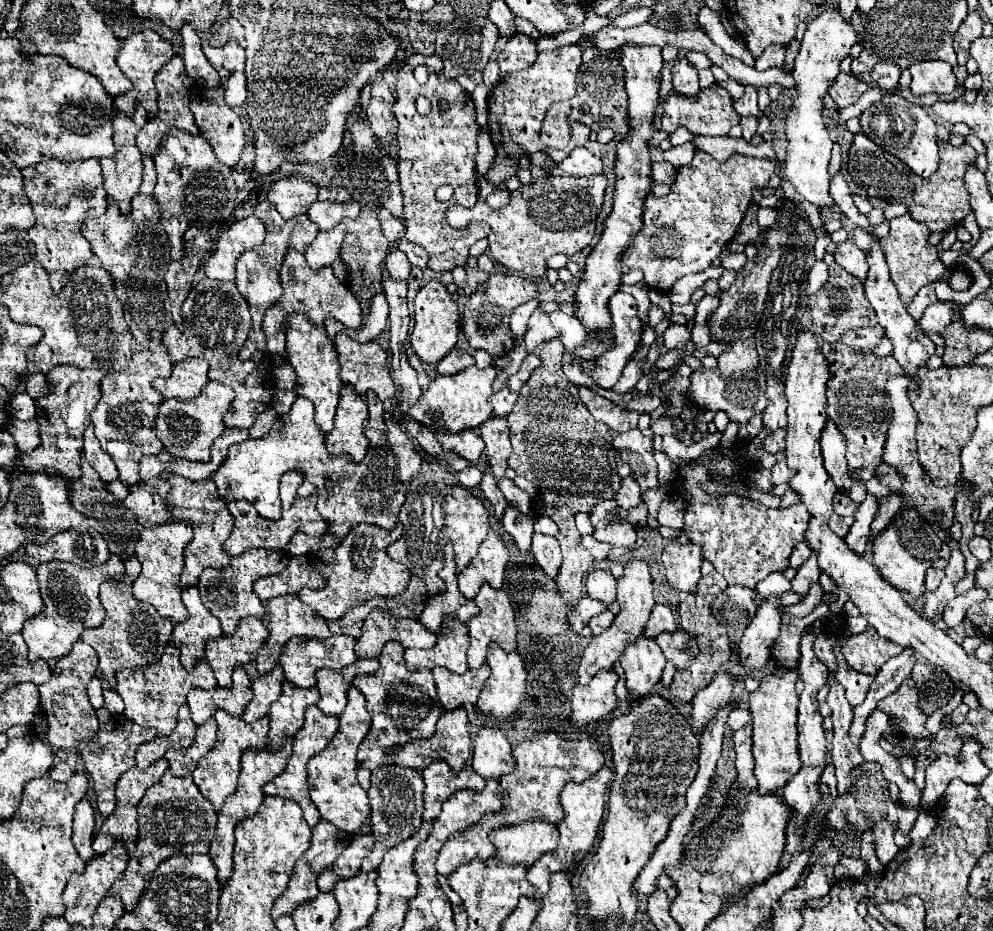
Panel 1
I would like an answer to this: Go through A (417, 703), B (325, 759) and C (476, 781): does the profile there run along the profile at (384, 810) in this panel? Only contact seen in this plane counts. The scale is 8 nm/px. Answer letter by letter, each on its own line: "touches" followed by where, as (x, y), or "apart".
A: touches (382, 766)
B: touches (369, 804)
C: touches (422, 796)

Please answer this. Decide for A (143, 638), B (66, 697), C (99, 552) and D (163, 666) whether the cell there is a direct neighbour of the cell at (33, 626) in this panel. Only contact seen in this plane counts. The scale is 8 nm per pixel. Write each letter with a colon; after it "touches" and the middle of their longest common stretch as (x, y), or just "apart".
A: touches (100, 600)
B: touches (68, 652)
C: touches (77, 564)
D: apart

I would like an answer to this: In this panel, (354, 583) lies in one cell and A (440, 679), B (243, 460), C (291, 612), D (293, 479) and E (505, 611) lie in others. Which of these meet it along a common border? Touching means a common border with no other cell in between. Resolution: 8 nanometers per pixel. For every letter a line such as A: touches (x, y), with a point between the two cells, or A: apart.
A: apart
B: touches (371, 524)
C: touches (311, 607)
D: apart
E: apart

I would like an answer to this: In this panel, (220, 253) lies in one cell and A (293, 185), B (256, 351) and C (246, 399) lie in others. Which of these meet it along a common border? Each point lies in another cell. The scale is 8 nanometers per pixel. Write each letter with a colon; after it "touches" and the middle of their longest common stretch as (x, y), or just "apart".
A: apart
B: touches (253, 247)
C: touches (219, 279)

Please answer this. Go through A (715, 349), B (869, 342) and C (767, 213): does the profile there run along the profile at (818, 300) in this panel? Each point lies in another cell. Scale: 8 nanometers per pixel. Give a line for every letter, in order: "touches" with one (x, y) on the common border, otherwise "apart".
A: apart
B: touches (859, 328)
C: apart

